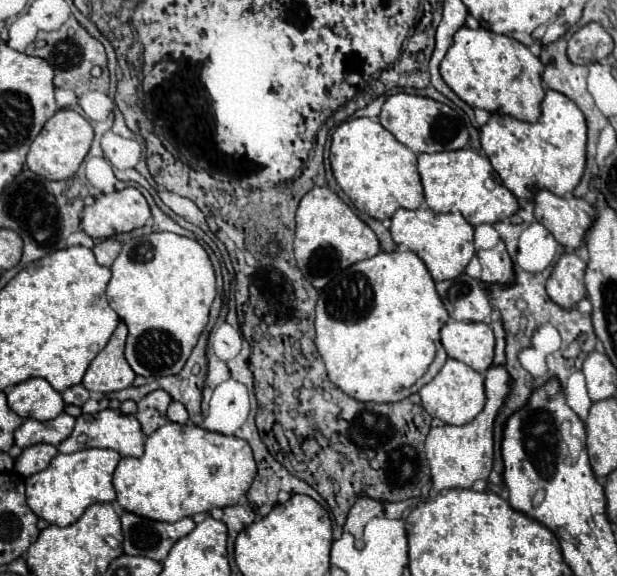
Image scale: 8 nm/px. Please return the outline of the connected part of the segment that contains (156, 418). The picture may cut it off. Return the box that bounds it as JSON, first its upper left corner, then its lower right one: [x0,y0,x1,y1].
[137,390,171,436]

